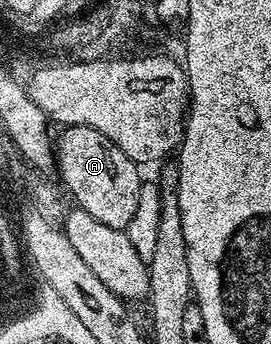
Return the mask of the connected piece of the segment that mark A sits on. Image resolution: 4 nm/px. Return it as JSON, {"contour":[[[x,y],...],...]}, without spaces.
{"contour":[[[70,126],[65,127],[63,132],[64,134],[61,138],[59,136],[56,144],[56,168],[65,186],[76,200],[75,205],[84,209],[98,222],[108,224],[108,228],[126,230],[136,216],[136,208],[140,208],[140,192],[144,175],[138,171],[141,170],[139,163],[124,156],[124,152],[120,152],[120,148],[116,148],[116,144],[108,140],[108,136],[104,136],[102,132],[92,127]]]}

